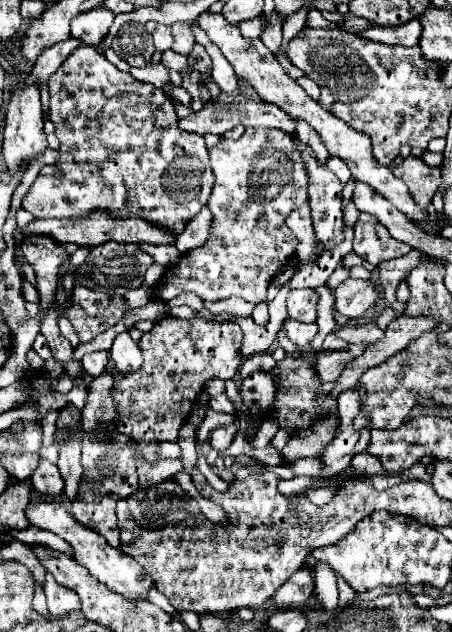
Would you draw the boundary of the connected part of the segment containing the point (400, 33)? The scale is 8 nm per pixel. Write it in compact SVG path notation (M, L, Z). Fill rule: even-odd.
M414 18L410 20L406 26L396 26L396 28L372 28L368 32L364 32L362 36L364 38L372 38L374 42L386 42L386 44L402 44L402 46L416 46L418 44L418 38L420 38L420 32L422 32L422 26L420 22Z

